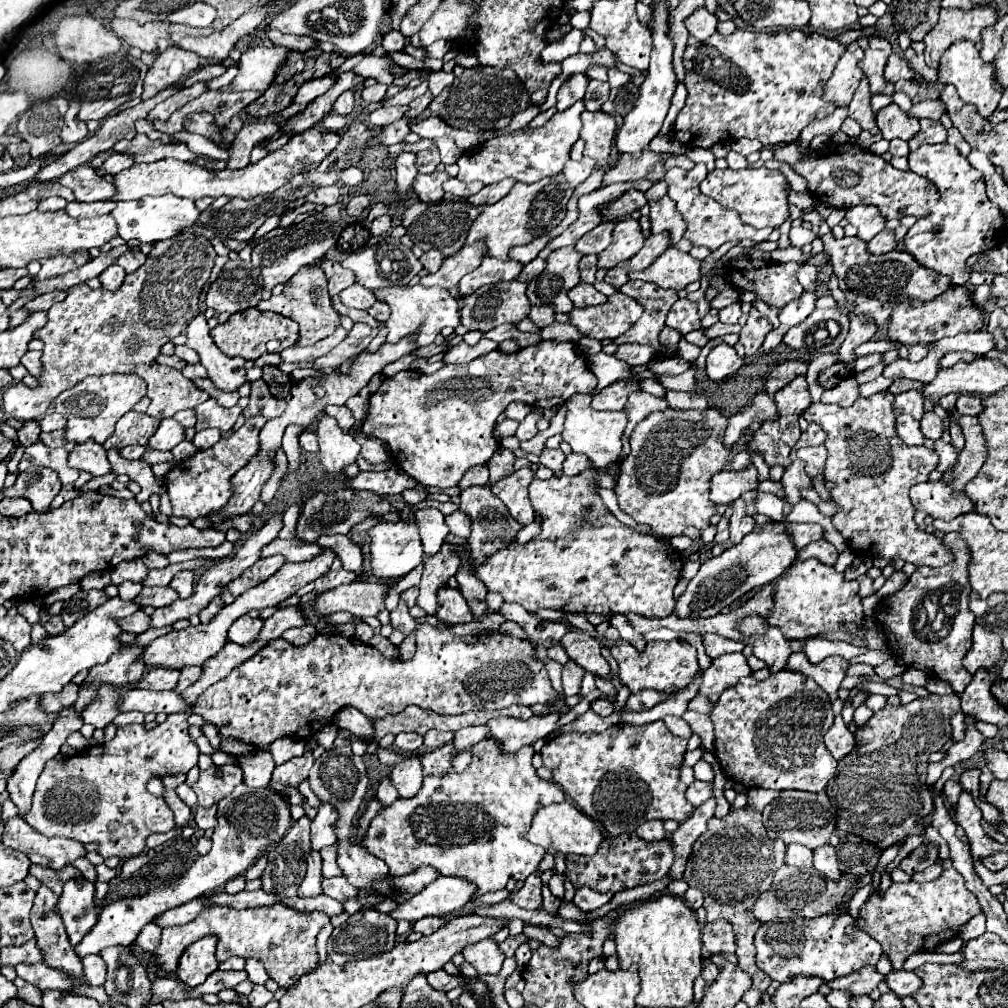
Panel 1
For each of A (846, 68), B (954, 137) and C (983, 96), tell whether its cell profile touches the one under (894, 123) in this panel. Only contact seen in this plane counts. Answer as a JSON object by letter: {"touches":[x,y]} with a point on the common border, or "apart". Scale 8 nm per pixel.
{"A":"apart","B":"apart","C":"apart"}

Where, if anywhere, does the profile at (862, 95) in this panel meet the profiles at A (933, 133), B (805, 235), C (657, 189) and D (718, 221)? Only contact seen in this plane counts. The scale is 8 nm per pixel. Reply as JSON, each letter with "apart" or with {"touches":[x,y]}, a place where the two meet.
{"A":"apart","B":"apart","C":"apart","D":"apart"}

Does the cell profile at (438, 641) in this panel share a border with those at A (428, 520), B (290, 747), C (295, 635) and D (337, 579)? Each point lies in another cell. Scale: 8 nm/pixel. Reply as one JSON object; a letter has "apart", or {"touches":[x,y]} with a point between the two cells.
{"A":"apart","B":{"touches":[279,738]},"C":{"touches":[298,645]},"D":"apart"}

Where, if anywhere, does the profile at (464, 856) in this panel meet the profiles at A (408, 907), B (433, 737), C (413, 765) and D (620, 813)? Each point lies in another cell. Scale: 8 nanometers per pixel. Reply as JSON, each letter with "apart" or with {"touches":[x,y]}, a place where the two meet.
{"A":{"touches":[462,879]},"B":{"touches":[438,747]},"C":{"touches":[422,779]},"D":{"touches":[560,788]}}

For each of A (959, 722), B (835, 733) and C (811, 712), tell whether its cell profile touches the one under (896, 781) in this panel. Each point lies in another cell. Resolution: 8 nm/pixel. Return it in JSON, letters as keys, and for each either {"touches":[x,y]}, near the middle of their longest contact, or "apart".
{"A":{"touches":[951,724]},"B":{"touches":[851,750]},"C":{"touches":[833,776]}}

